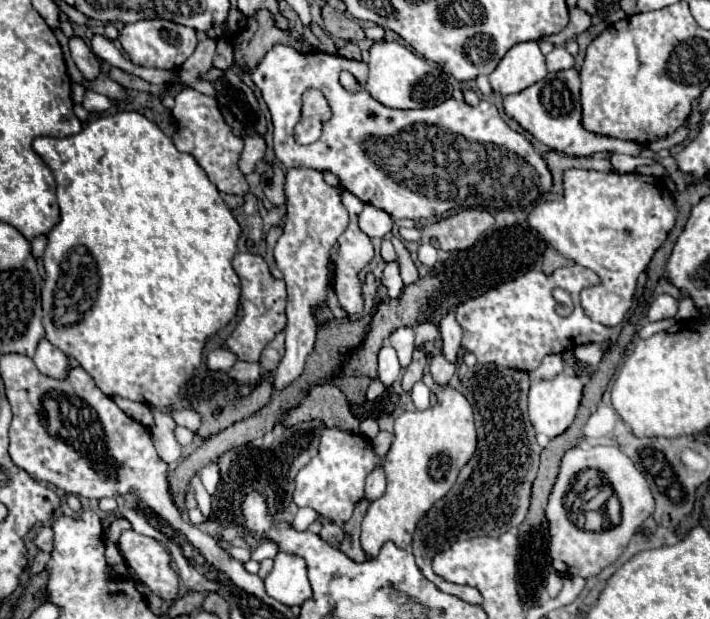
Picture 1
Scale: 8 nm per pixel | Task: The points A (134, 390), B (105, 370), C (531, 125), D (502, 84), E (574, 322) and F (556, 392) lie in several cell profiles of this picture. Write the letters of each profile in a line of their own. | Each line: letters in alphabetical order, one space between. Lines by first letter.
A B
C
D
E
F

